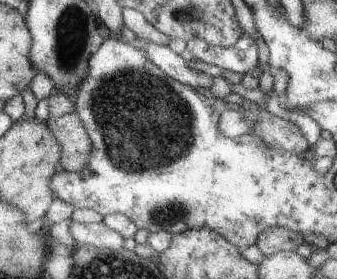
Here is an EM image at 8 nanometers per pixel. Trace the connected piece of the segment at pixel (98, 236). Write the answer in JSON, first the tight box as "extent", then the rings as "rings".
{"extent":[72,221,124,249],"rings":[[[73,221],[72,225],[73,237],[79,243],[83,243],[83,245],[105,247],[105,249],[119,249],[123,247],[124,237],[110,227],[107,227],[103,222],[95,224]]]}

